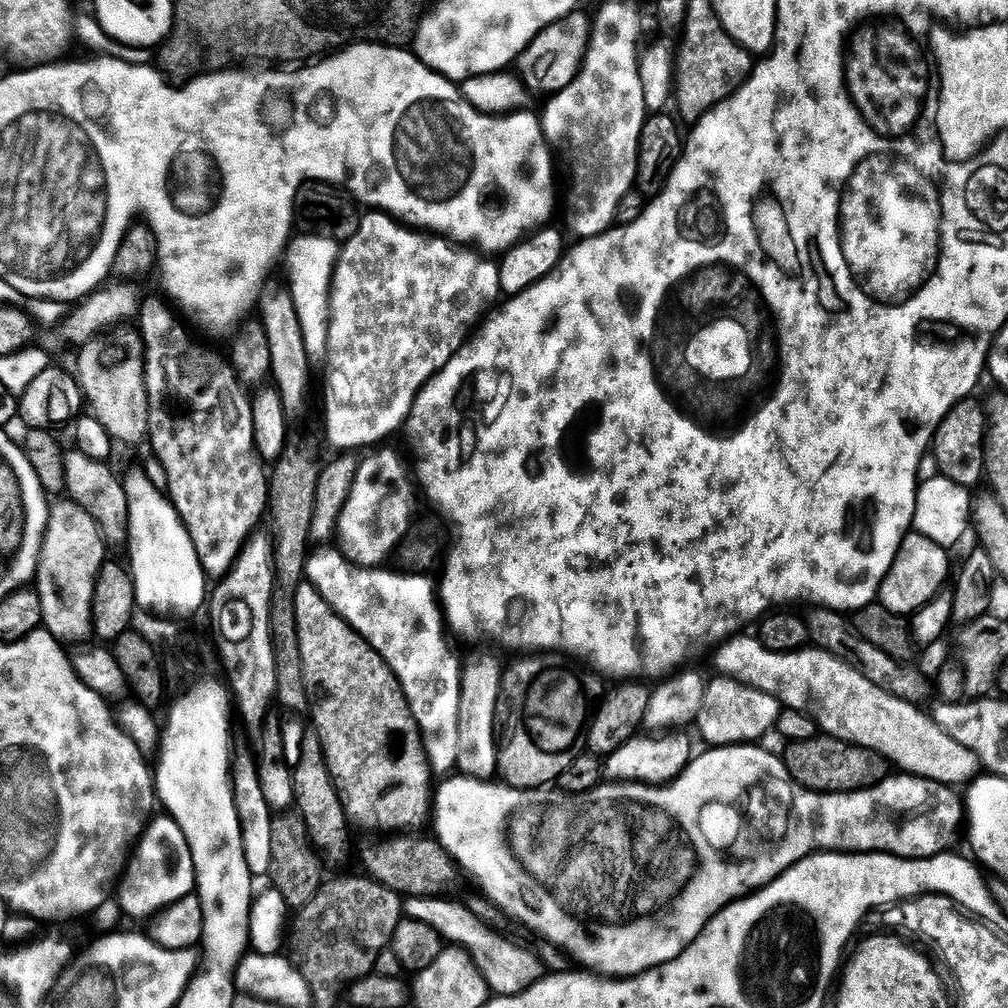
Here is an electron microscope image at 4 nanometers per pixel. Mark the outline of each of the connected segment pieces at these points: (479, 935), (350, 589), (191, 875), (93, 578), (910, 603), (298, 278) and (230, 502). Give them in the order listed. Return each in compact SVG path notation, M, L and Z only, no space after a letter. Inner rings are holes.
M436 894L407 897L404 900L404 916L414 922L426 922L426 926L430 926L430 930L437 932L449 945L468 953L468 957L473 960L482 978L488 983L489 993L496 996L517 996L544 979L544 964L531 947L515 944L499 936L479 921L466 908L465 903L440 899L444 898Z
M320 546L317 547L320 548L315 551L313 551L311 553L311 555L309 555L308 558L308 567L306 569L306 580L307 583L309 584L313 584L316 589L318 590L318 594L322 594L322 598L326 598L326 602L329 604L329 606L331 606L331 608L333 608L333 610L335 610L335 612L337 612L337 614L342 617L342 619L348 623L350 625L350 627L352 627L354 629L355 632L358 633L359 636L361 636L362 638L366 638L366 642L370 642L370 646L374 646L374 650L377 652L378 655L380 655L381 658L383 658L383 660L385 661L385 663L388 664L389 666L389 670L391 670L391 672L393 673L393 675L396 676L396 680L400 683L400 689L401 691L404 692L404 697L405 699L408 700L408 706L409 709L412 712L412 717L413 719L416 720L416 725L419 728L419 732L420 732L420 738L424 743L424 753L425 755L428 756L428 763L430 765L430 768L432 770L433 773L439 774L439 772L448 772L451 773L453 771L453 769L456 768L456 759L458 758L458 706L460 705L460 678L462 675L462 664L461 661L458 659L456 661L456 656L454 653L452 653L452 648L450 645L448 645L448 636L449 633L446 631L446 617L442 611L442 605L438 599L438 588L437 585L435 583L431 584L429 579L429 577L427 575L424 574L404 574L404 575L408 575L408 576L399 576L398 573L396 572L384 572L384 571L388 571L388 570L383 570L381 567L379 568L362 568L360 567L360 565L358 564L353 564L352 561L347 560L344 557L344 553L340 551L339 547L336 546Z
M160 814L160 815L157 815L157 816L155 817L155 819L153 819L153 820L151 821L151 823L149 823L149 824L147 825L147 827L145 827L143 836L141 836L140 839L136 841L136 847L135 847L134 851L131 853L131 856L130 856L130 864L131 864L131 867L134 866L134 867L136 867L136 868L140 868L140 867L143 866L143 864L145 864L145 866L148 867L149 870L152 871L152 872L158 871L159 868L161 868L161 870L164 871L164 872L156 872L156 873L153 874L153 876L131 876L131 874L125 874L125 875L121 876L120 879L119 879L119 881L118 881L118 892L119 892L119 895L121 895L121 894L124 895L124 897L122 897L122 898L119 897L119 900L118 900L118 903L119 903L119 905L120 905L121 913L126 914L127 919L128 919L128 916L129 916L129 918L132 919L132 920L144 920L144 919L147 918L148 912L149 912L149 914L150 914L149 917L155 918L155 917L159 916L160 913L163 912L165 908L168 908L170 905L172 905L173 898L175 898L175 899L177 899L177 900L181 900L182 898L186 898L187 896L193 895L193 893L195 893L195 891L196 891L196 871L194 870L194 862L195 862L195 861L196 861L196 857L194 857L194 856L192 856L192 855L190 854L190 846L189 846L188 843L186 842L186 834L182 834L182 830L181 830L180 827L178 826L178 822L174 822L174 821L172 820L172 817L169 816L169 815L167 815L167 814ZM143 895L144 895L144 896L156 895L156 896L160 896L160 897L158 897L157 900L154 901L153 904L150 905L149 908L148 908L148 900L147 900L147 898L144 897ZM128 896L132 896L132 897L128 897ZM147 908L148 908L148 912L147 912Z
M60 498L49 507L40 559L36 562L34 591L42 598L43 627L61 642L84 642L89 639L87 636L93 635L94 586L106 562L104 548L106 541L100 527L82 506L73 504L71 499Z
M915 530L909 531L900 543L898 554L894 558L894 566L886 574L880 587L878 602L886 610L894 614L911 618L918 610L926 607L939 592L945 591L948 580L949 549L924 537Z
M319 234L298 236L286 249L286 283L292 290L294 306L302 322L302 334L308 355L313 361L323 361L328 355L328 302L332 291L332 276L336 273L336 261L340 258L341 245Z
M156 296L148 300L147 297L141 303L138 313L138 331L144 340L150 445L152 444L161 466L164 467L164 476L168 479L167 495L188 528L205 573L212 578L223 578L236 564L245 541L257 527L252 516L260 516L263 512L265 515L270 502L270 480L254 442L254 418L249 389L232 368L231 359L227 355L219 356L214 349L199 344L180 325L181 317L168 309L169 301L164 300L159 300Z

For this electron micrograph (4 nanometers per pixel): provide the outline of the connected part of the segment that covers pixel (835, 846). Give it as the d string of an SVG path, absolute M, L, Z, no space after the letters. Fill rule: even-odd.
M750 743L731 744L731 746L728 748L709 747L707 750L704 750L708 752L702 753L701 756L699 753L699 755L697 755L695 759L693 759L692 763L689 764L687 770L684 771L678 779L673 780L671 784L661 784L659 786L655 784L622 784L619 782L602 782L597 788L591 788L590 790L586 790L585 792L564 792L559 788L559 786L545 786L543 788L511 788L509 784L497 782L495 779L492 778L486 780L477 780L473 776L456 774L453 775L451 778L448 778L453 778L453 780L448 780L445 782L444 785L441 786L441 788L439 785L439 787L435 789L434 807L431 809L430 812L430 824L433 824L433 826L436 827L436 833L434 833L435 839L438 841L440 847L443 848L444 851L447 852L451 859L454 861L455 867L459 869L459 871L461 868L461 870L464 871L465 874L468 875L469 878L472 879L478 887L480 887L477 889L479 889L479 891L483 893L483 895L486 896L489 900L495 903L496 906L499 907L501 911L503 911L511 921L516 921L520 924L524 924L525 927L528 928L529 933L536 935L537 932L537 934L541 936L539 938L541 941L553 944L554 947L559 948L560 951L563 952L570 961L575 962L576 964L577 962L580 963L577 965L579 965L581 969L587 970L589 973L595 974L600 978L627 978L630 976L641 976L642 973L648 972L652 968L657 968L658 966L662 966L666 962L670 962L674 958L678 958L678 954L682 954L683 952L685 952L685 950L690 947L694 941L696 941L699 934L704 930L705 927L707 927L708 923L712 921L712 919L717 916L720 911L722 911L723 908L725 908L726 906L730 906L736 900L742 900L750 897L752 893L759 890L759 888L765 888L767 884L769 884L770 882L774 882L786 870L790 870L795 864L797 864L798 862L802 862L808 856L814 856L818 852L886 852L889 856L901 856L902 858L906 858L907 860L925 860L926 858L930 858L931 856L938 856L941 852L949 851L949 849L953 847L952 843L954 843L956 840L956 831L958 831L959 828L961 831L962 821L965 819L966 816L966 808L965 805L962 803L961 797L959 800L959 798L956 797L954 793L952 793L955 791L953 791L953 789L947 784L939 784L938 782L934 782L934 786L938 787L932 790L932 816L930 816L930 818L922 818L922 816L904 816L904 774L889 775L888 779L882 781L881 784L879 784L878 786L874 786L873 788L867 788L866 790L858 790L857 792L812 792L808 788L803 788L798 781L792 779L792 775L788 772L788 767L786 767L783 759L781 759L781 757L777 755L777 753L775 756L774 753L767 752L766 749L760 747L764 746L757 746L755 743ZM558 806L562 808L560 812L556 812L556 810L554 810L554 812L550 812L552 808L558 808ZM546 814L550 814L550 816L558 816L558 818L560 818L560 816L566 816L568 820L570 820L570 818L574 820L574 816L576 816L576 818L580 818L582 814L594 814L594 816L596 816L594 820L600 820L600 824L610 824L608 820L612 820L612 828L614 828L614 830L610 828L610 832L614 832L614 834L616 834L616 838L618 838L618 844L620 844L620 846L622 846L622 844L626 846L626 858L634 858L634 856L676 856L676 930L672 930L672 934L662 934L662 938L660 938L660 940L656 938L656 934L644 934L644 936L646 936L644 940L622 940L622 932L624 932L624 930L618 930L616 926L614 926L614 928L610 928L610 926L602 926L602 906L600 906L600 904L598 904L598 908L596 908L596 910L574 910L574 908L566 908L566 910L562 910L562 908L536 908L536 884L532 884L532 842L534 842L534 838L532 838L532 836L534 836L534 832L536 832L536 828L534 828L534 826L538 826L538 824L540 824L540 818L542 818L542 816L546 816Z

